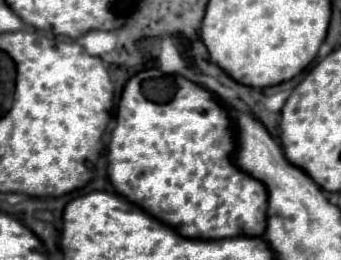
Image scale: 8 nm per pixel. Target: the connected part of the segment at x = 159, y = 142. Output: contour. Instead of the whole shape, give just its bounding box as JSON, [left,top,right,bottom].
[108,68,266,240]

